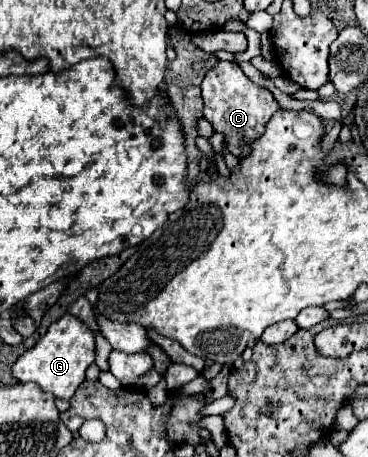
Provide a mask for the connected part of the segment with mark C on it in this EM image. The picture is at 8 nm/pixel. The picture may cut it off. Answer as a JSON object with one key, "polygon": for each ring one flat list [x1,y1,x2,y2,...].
{"polygon":[[218,60,202,80,202,100,204,100,204,118,214,126,216,132,222,132,228,140,228,150,242,158,248,154,248,148,242,148,246,142,258,138,270,120,270,116,280,108,276,98,262,86,254,84,238,64]]}

